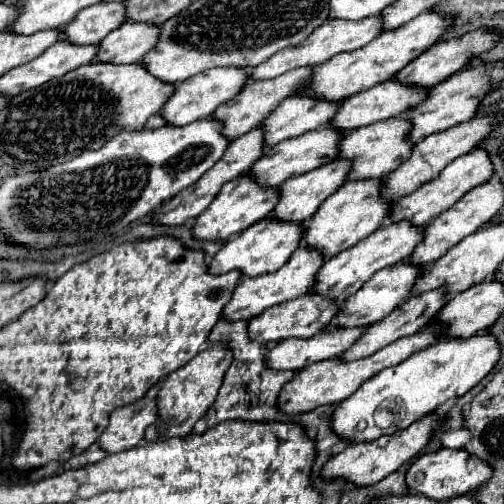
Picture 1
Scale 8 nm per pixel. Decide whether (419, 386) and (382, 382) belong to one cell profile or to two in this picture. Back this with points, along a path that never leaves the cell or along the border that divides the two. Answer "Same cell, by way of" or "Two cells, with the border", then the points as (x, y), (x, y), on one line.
Same cell, by way of (402, 385)

